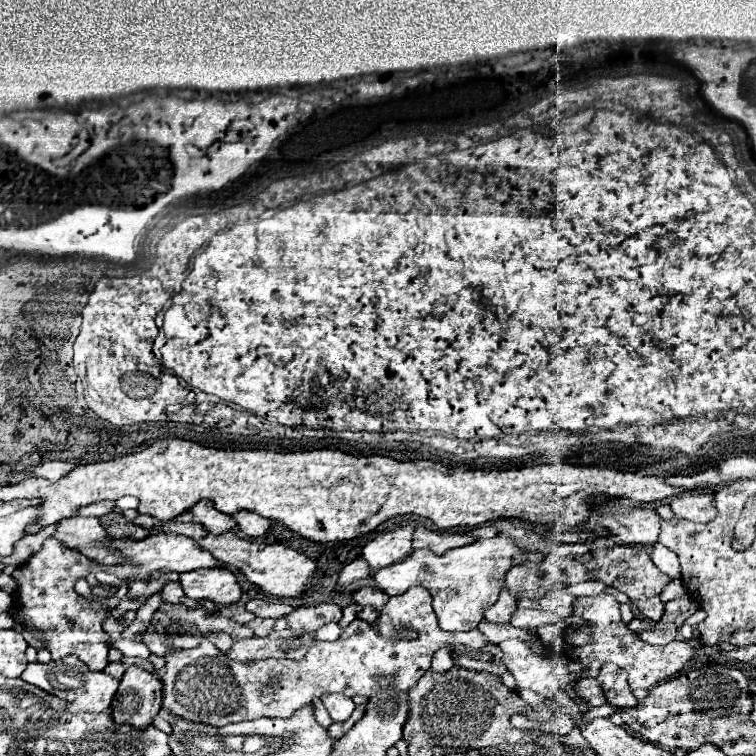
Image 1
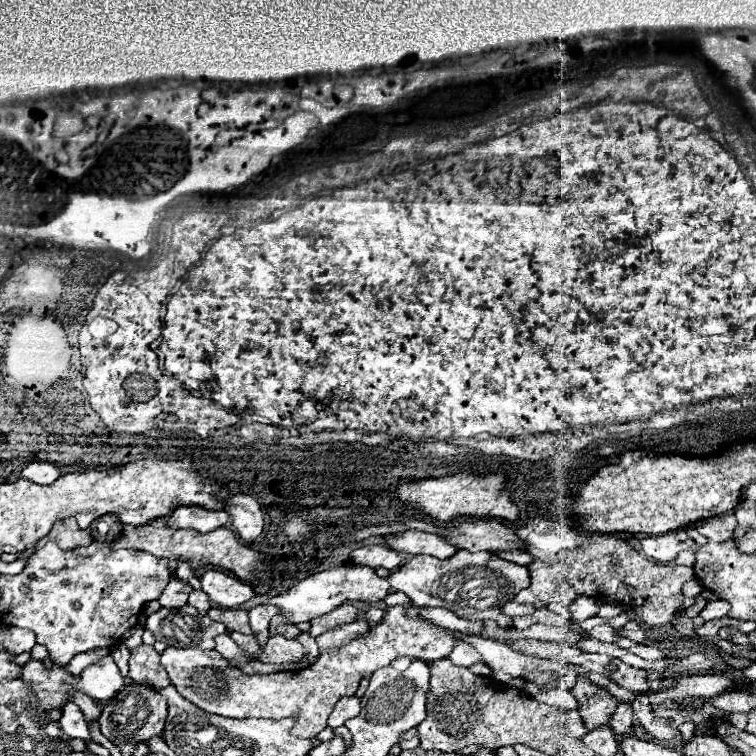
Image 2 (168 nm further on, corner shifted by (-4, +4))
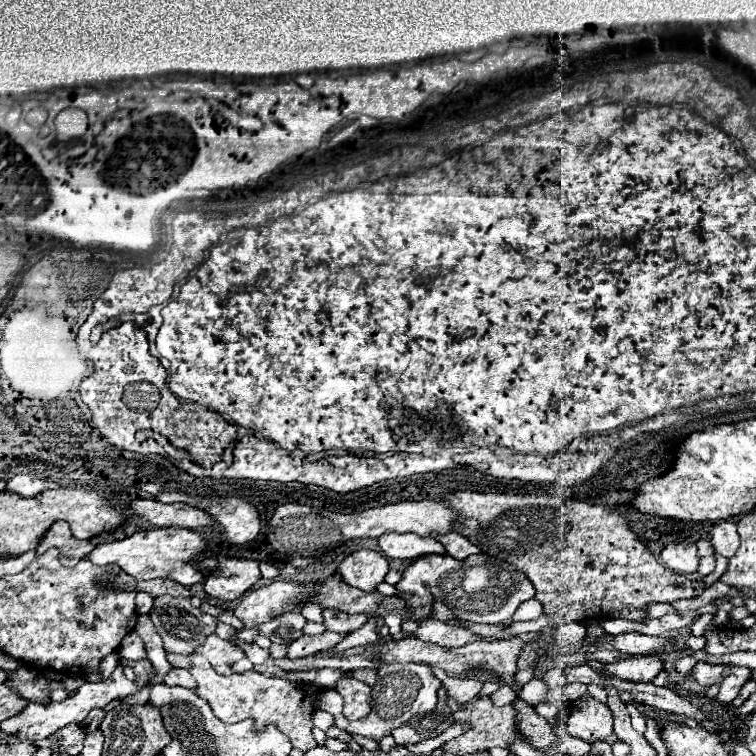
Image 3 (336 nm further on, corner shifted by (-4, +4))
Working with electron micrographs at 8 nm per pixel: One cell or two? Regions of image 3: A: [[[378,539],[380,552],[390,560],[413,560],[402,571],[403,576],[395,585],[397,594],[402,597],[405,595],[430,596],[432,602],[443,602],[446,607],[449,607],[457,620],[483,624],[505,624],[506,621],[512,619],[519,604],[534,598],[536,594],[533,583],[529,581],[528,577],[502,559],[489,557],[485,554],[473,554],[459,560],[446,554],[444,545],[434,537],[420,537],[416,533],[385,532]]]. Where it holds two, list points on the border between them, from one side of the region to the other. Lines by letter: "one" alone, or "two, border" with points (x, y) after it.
A: two, border (445, 554), (420, 554), (413, 560)

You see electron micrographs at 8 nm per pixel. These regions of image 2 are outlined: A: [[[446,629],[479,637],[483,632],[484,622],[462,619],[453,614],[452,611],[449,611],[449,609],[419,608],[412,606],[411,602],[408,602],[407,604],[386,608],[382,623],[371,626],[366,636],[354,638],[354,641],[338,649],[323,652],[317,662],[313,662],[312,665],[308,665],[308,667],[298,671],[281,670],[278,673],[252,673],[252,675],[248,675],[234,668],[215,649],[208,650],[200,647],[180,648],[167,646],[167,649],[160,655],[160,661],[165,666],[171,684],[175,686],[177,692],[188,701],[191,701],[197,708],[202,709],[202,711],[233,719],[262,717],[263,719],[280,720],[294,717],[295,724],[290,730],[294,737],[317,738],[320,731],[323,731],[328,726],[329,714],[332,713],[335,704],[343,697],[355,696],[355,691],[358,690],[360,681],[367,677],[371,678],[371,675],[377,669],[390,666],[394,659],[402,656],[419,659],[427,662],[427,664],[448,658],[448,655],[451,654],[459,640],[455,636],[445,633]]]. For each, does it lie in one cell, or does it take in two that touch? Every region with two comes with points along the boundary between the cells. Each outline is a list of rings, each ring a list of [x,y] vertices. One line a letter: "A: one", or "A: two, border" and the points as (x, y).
A: two, border (411, 606), (405, 610), (407, 615), (411, 617), (418, 616), (446, 628)

